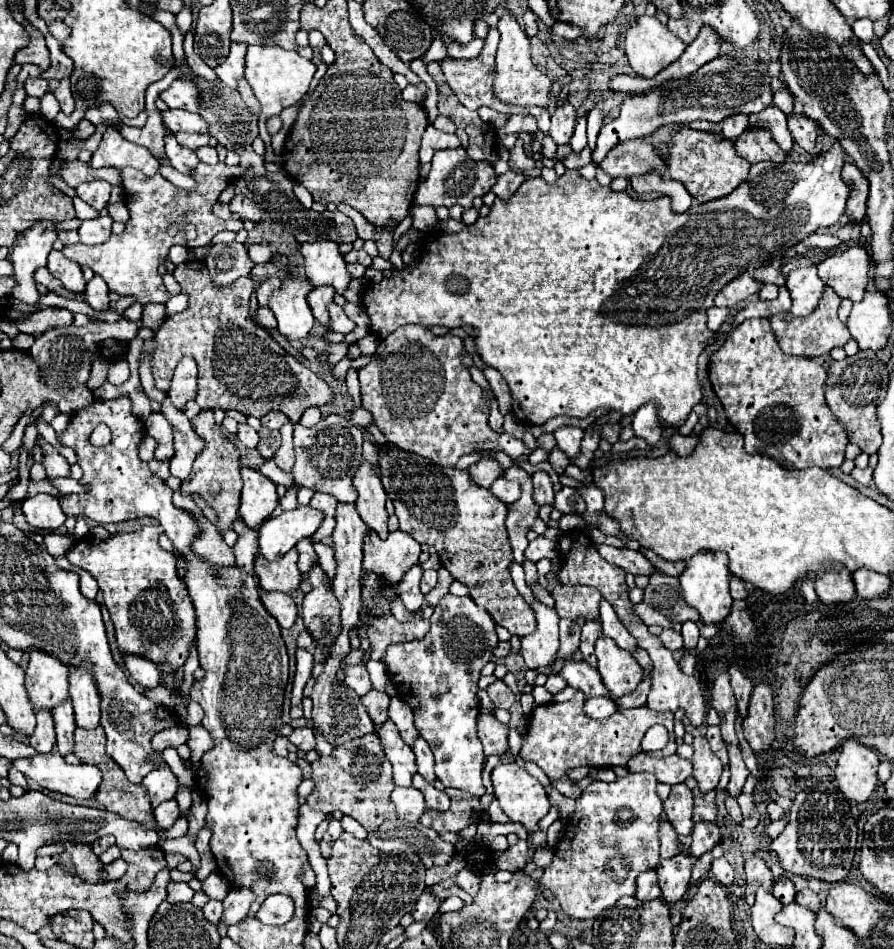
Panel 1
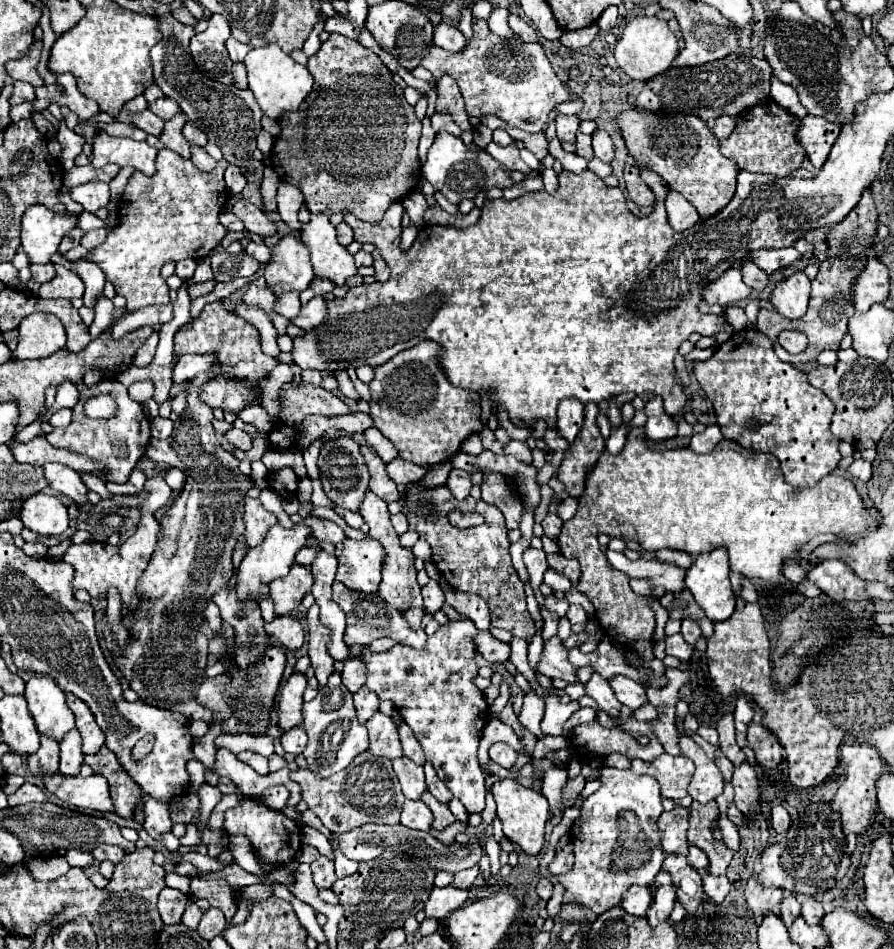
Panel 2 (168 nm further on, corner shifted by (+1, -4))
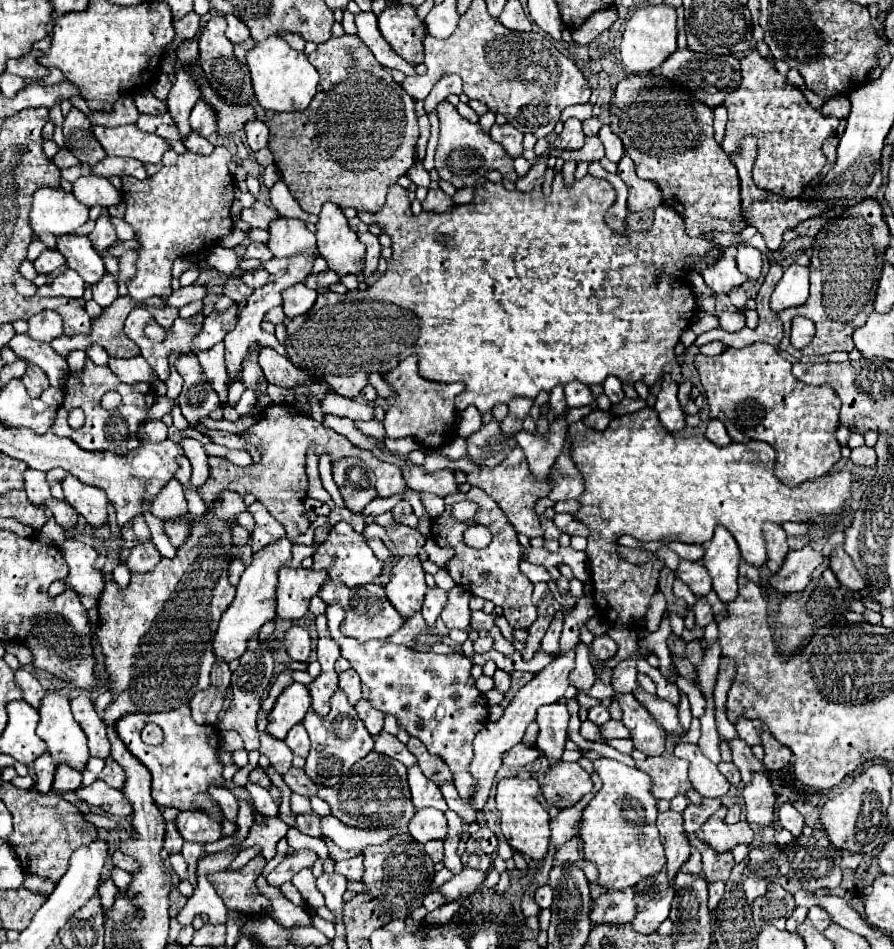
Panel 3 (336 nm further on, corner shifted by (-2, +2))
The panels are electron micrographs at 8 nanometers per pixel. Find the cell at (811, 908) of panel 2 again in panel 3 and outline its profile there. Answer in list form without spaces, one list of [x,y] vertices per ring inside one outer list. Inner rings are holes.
[[[812,906],[812,908],[808,910],[808,922],[810,922],[816,930],[824,932],[824,930],[830,926],[830,916],[828,916],[828,912],[824,912],[822,908]]]

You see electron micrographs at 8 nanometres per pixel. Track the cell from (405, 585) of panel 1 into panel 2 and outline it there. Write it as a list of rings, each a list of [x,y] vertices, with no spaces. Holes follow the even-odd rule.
[[[409,608],[409,610],[403,612],[403,618],[411,624],[411,628],[419,628],[421,618],[423,618],[423,610],[421,608]]]

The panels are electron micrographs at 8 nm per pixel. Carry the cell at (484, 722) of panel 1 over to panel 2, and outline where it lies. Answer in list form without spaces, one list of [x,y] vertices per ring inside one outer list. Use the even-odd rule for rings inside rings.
[[[497,742],[497,744],[493,744],[493,746],[489,748],[489,758],[491,758],[493,762],[497,762],[499,766],[511,770],[513,764],[515,764],[515,760],[517,760],[517,752],[515,752],[509,744]]]

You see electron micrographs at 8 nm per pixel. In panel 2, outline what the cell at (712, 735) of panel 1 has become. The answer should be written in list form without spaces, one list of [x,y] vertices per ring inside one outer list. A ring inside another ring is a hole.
[[[717,748],[715,750],[715,764],[721,768],[721,772],[723,772],[723,778],[725,778],[725,782],[731,782],[731,776],[733,776],[733,770],[735,770],[735,766],[721,754],[721,750]]]

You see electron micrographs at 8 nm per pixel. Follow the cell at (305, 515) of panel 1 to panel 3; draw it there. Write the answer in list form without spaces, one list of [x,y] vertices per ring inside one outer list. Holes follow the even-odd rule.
[[[280,538],[254,554],[252,564],[244,570],[244,574],[240,578],[234,602],[226,608],[226,612],[222,614],[222,618],[218,622],[218,630],[212,640],[212,650],[218,660],[232,662],[232,660],[240,658],[242,652],[246,652],[248,642],[260,632],[260,628],[268,620],[272,620],[276,616],[274,596],[276,596],[276,586],[278,586],[278,570],[290,562],[292,546],[294,544],[288,538]]]

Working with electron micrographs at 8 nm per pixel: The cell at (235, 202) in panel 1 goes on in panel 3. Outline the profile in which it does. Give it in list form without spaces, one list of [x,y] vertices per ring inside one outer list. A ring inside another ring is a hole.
[[[256,202],[252,208],[246,208],[242,210],[242,220],[250,226],[250,228],[262,228],[262,230],[268,230],[268,224],[272,220],[278,218],[278,212],[274,208],[270,208],[268,204],[264,202]]]

